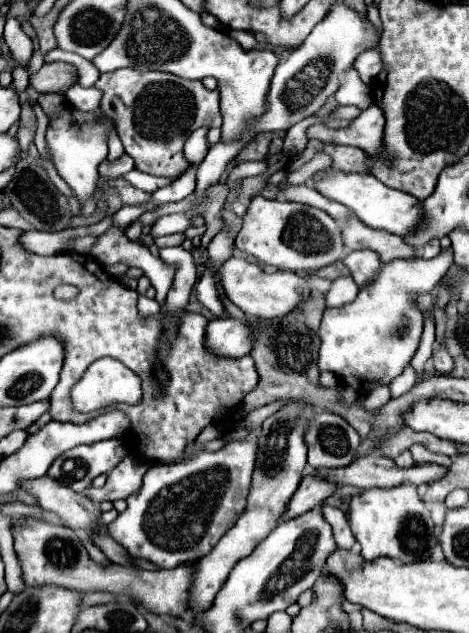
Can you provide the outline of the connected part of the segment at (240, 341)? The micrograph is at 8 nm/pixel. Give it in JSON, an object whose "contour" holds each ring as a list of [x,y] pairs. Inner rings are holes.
{"contour":[[[216,318],[206,328],[206,346],[220,356],[240,358],[246,356],[252,348],[252,330],[248,330],[248,322],[236,322],[236,318]]]}

